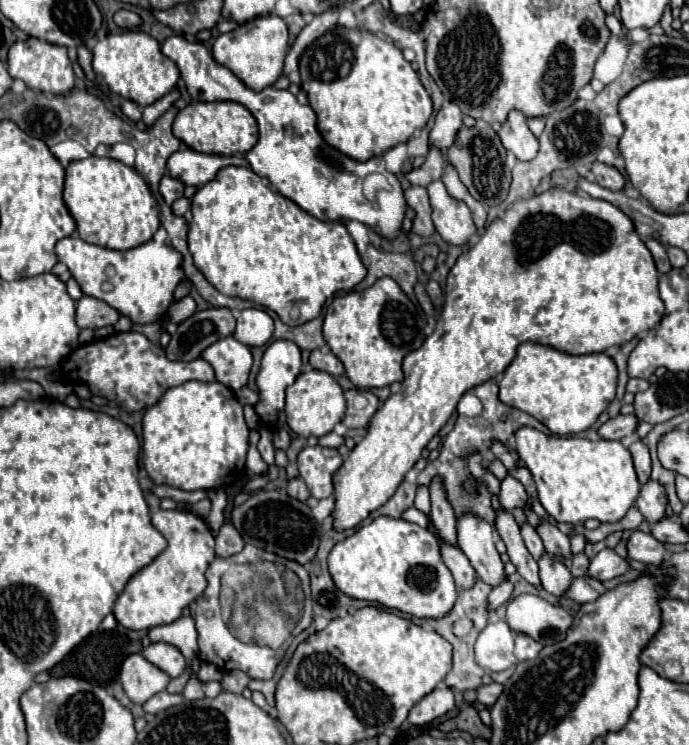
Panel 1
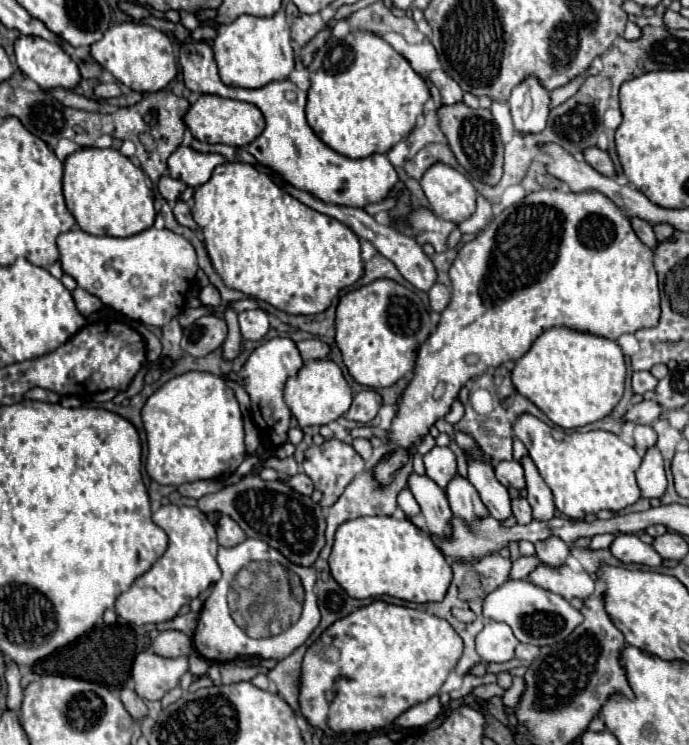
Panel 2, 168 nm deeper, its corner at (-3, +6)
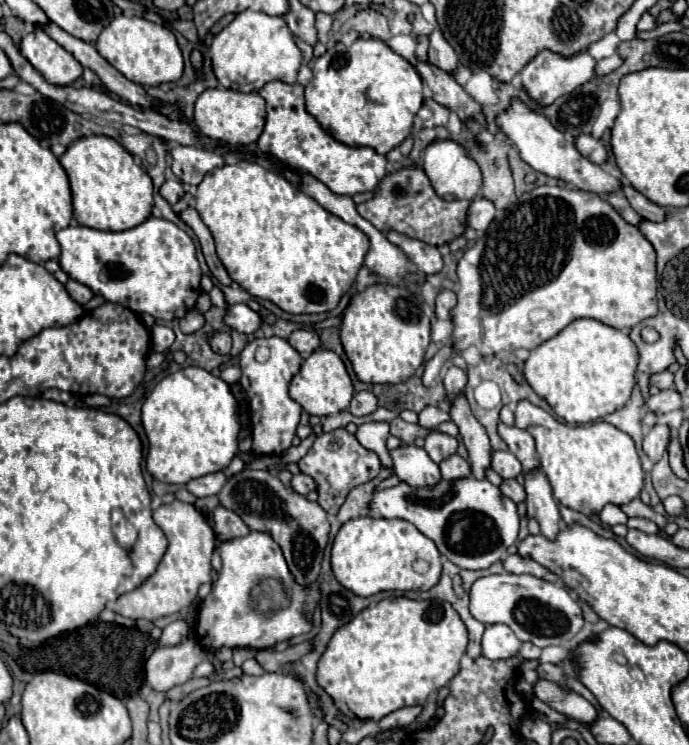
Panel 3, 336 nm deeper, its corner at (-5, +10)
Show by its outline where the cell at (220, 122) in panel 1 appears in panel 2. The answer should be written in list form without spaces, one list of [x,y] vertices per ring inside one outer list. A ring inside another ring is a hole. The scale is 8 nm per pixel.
[[[202,94],[188,110],[184,118],[192,136],[206,144],[228,144],[228,146],[248,146],[264,130],[262,112],[248,102],[230,100],[214,94]]]

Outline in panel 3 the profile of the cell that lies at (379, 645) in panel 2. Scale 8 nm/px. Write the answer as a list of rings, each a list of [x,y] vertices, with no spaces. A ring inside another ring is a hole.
[[[384,598],[336,630],[318,662],[316,682],[330,694],[330,684],[340,690],[340,680],[350,680],[350,712],[360,720],[378,722],[398,708],[424,704],[432,692],[448,684],[458,672],[466,644],[466,626],[448,602]]]

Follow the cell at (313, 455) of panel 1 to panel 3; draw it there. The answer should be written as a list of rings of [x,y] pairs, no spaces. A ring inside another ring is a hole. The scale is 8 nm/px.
[[[338,428],[334,432],[320,434],[316,438],[316,442],[312,444],[312,448],[308,450],[308,454],[298,462],[298,468],[300,468],[300,472],[314,478],[314,482],[318,484],[318,494],[320,494],[318,504],[330,516],[334,516],[354,486],[364,484],[378,474],[380,460],[374,452],[362,448],[360,442],[356,440],[356,436],[348,434],[344,428]]]

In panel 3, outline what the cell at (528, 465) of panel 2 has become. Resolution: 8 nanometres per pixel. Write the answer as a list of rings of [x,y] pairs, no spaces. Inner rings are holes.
[[[500,424],[498,434],[508,444],[510,452],[522,462],[522,474],[528,474],[528,470],[536,470],[536,466],[540,466],[540,460],[536,456],[534,438],[526,430],[520,430],[516,426]]]

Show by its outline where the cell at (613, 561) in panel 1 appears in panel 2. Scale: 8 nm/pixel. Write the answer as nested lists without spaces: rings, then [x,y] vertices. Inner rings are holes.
[[[618,534],[610,550],[624,564],[644,564],[650,568],[660,568],[664,564],[664,558],[650,544],[644,544],[636,534]]]

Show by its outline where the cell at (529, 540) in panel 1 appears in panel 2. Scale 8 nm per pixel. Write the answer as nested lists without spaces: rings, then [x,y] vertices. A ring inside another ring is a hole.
[[[522,496],[512,498],[512,514],[516,516],[518,524],[530,524],[532,522],[532,508],[530,508],[528,500]]]

